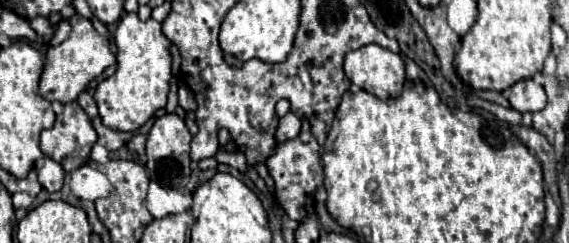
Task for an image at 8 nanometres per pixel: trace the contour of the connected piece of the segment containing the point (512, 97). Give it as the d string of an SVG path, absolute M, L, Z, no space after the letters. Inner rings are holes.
M523 79L519 83L515 83L509 93L507 93L507 99L511 103L511 107L519 113L535 113L535 111L541 111L547 103L547 97L545 97L545 89L541 85L537 85L533 79Z

